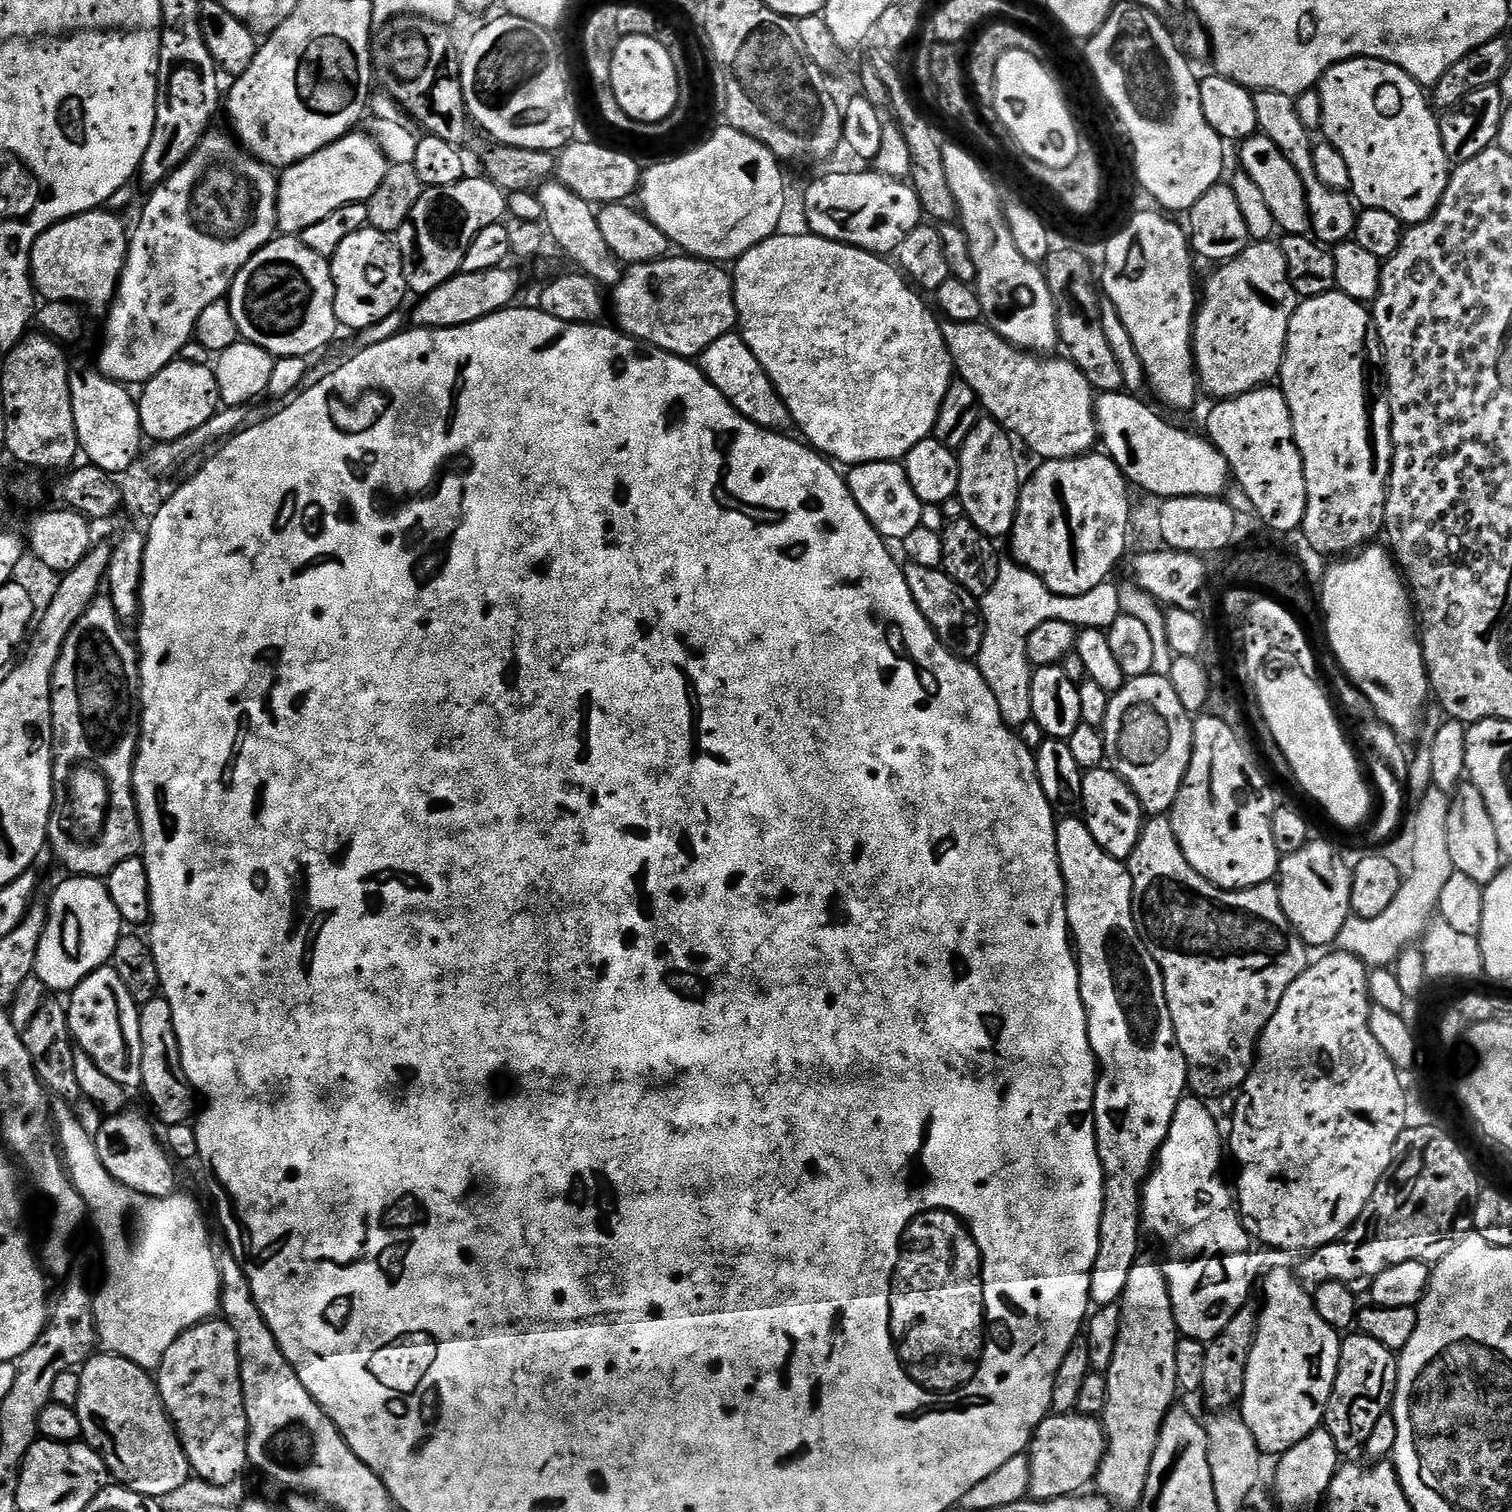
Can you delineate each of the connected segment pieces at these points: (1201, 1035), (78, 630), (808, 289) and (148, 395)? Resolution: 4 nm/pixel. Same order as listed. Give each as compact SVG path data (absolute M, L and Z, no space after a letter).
M1153 815L1145 823L1143 831L1140 832L1138 846L1132 851L1127 866L1128 873L1132 875L1132 908L1136 912L1136 925L1140 927L1140 935L1144 937L1144 945L1158 962L1160 973L1164 979L1166 1002L1170 1006L1170 1018L1174 1022L1178 1046L1182 1046L1182 1054L1188 1060L1188 1087L1191 1095L1212 1102L1215 1096L1224 1096L1227 1092L1232 1091L1235 1093L1237 1090L1243 1089L1244 1083L1248 1081L1248 1075L1252 1072L1258 1059L1258 1041L1264 1028L1270 1022L1270 1018L1274 1018L1274 1014L1282 1002L1282 994L1286 994L1286 990L1290 990L1290 986L1308 968L1310 963L1309 945L1305 944L1302 937L1297 934L1292 923L1288 921L1286 914L1282 911L1280 889L1275 883L1269 882L1253 888L1229 890L1214 886L1206 878L1202 878L1202 874L1198 874L1198 870L1194 870L1194 866L1190 866L1190 862L1186 862L1186 858L1178 846L1178 838L1174 834L1174 826L1167 815Z
M104 594L97 596L96 601L86 610L86 614L82 618L78 618L78 622L74 622L74 626L62 646L62 654L56 659L56 669L52 672L52 738L54 741L52 775L57 781L62 780L62 782L68 782L77 766L83 765L85 762L91 762L95 769L104 776L109 790L108 812L105 818L104 828L91 841L93 844L60 844L56 848L56 856L60 859L61 866L65 868L65 873L74 876L107 878L114 870L114 866L118 866L121 862L126 862L126 858L140 856L144 851L144 835L142 834L140 815L138 814L138 806L136 805L136 791L134 790L134 766L136 765L136 754L140 751L140 713L142 711L139 701L140 657L138 655L137 645L133 641L132 644L128 641L128 636L124 633L124 628L125 625L116 617L116 611L108 596Z
M803 235L770 236L762 243L754 245L749 252L743 252L740 259L735 261L734 287L738 335L746 342L746 346L750 346L754 358L762 362L762 370L766 370L770 382L774 382L782 402L786 402L790 410L793 425L797 429L800 427L799 435L817 452L841 465L844 463L844 466L883 460L903 461L911 448L933 435L938 410L942 406L942 398L946 398L946 390L954 379L952 355L948 352L944 341L941 321L931 307L928 309L924 305L925 297L905 279L899 267L895 263L887 264L884 261L887 259L883 255L867 252L865 248L853 248L851 244L840 244L836 240L827 240L821 236Z
M179 358L166 365L155 378L143 385L139 393L140 425L145 437L149 441L159 442L162 440L177 440L202 426L202 422L210 422L210 418L221 407L220 395L218 394L218 382L215 371L206 365L194 365L193 362Z

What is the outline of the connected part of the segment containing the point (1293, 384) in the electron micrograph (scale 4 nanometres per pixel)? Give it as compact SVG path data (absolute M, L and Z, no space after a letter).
M1339 290L1327 292L1321 296L1309 296L1301 299L1296 305L1294 314L1290 318L1288 341L1284 347L1284 361L1280 367L1278 387L1283 392L1286 402L1290 406L1292 415L1292 429L1298 450L1302 454L1302 466L1306 474L1306 514L1302 525L1302 533L1308 539L1308 544L1316 552L1324 556L1340 558L1345 554L1355 553L1365 546L1371 545L1376 535L1384 532L1384 503L1388 500L1388 479L1392 476L1392 415L1388 401L1388 386L1384 371L1384 348L1380 344L1380 335L1376 329L1376 321L1372 313L1361 301L1350 298Z

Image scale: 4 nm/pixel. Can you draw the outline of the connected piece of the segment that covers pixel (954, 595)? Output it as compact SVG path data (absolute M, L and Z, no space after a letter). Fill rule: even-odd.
M917 564L903 565L906 586L910 586L910 594L914 594L914 602L918 610L930 622L936 637L952 651L954 656L962 660L975 661L982 649L984 636L984 620L981 601L970 594L954 578L950 578L940 568L927 568Z

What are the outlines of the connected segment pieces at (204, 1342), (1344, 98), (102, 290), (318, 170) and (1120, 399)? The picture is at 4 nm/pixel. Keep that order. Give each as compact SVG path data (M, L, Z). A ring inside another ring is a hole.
M213 1318L203 1320L198 1326L183 1332L178 1342L174 1342L174 1346L170 1346L170 1350L166 1350L160 1360L158 1387L164 1408L172 1425L176 1427L176 1434L180 1437L180 1444L193 1473L211 1484L237 1483L244 1468L249 1467L248 1419L242 1394L238 1338L231 1326L223 1318Z
M1359 56L1330 66L1318 91L1323 139L1346 158L1355 203L1361 209L1386 210L1406 226L1431 218L1444 197L1450 161L1425 89L1398 66Z
M97 210L71 216L47 228L32 247L35 291L45 301L64 300L67 304L83 306L89 313L107 313L116 298L116 288L128 257L130 232L119 219L115 212Z
M353 130L341 140L310 154L297 164L291 164L279 173L280 219L278 228L284 234L298 234L314 222L322 222L341 206L367 202L374 190L382 186L390 167L376 138L367 131ZM361 131L361 132L360 132Z
M1127 391L1103 393L1096 401L1096 426L1102 448L1113 462L1124 471L1124 476L1129 485L1141 488L1152 496L1167 498L1169 496L1219 496L1225 495L1224 491L1230 484L1230 469L1226 458L1212 444L1211 440L1203 435L1195 436L1184 428L1175 428L1167 424L1152 408L1147 408L1140 401L1141 397L1129 394Z

